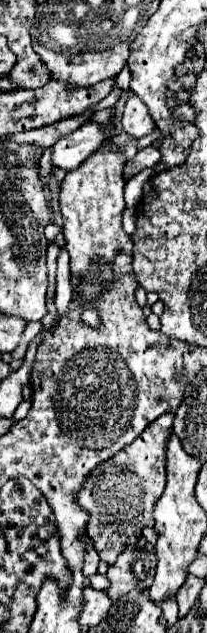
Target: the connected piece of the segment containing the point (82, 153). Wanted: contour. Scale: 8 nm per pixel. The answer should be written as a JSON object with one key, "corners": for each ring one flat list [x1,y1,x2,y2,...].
{"corners":[[89,121,89,123,81,125,77,131,61,137,53,145,53,157,51,157,53,167,63,169,63,171,77,169,79,163,83,163,83,159,87,159,91,153,95,153,95,149,101,145,103,139,105,137,103,137,99,123]]}

